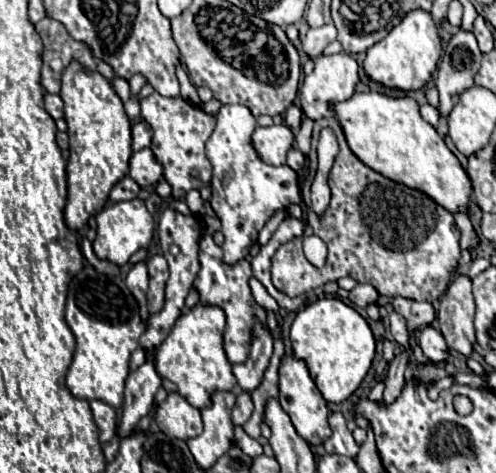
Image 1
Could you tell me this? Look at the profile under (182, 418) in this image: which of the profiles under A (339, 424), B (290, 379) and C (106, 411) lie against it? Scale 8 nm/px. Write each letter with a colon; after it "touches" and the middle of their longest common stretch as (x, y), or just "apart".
A: apart
B: apart
C: apart

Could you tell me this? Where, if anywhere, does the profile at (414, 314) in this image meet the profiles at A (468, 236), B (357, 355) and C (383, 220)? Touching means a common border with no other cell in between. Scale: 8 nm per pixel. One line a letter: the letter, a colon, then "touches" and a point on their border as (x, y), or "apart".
A: apart
B: apart
C: touches (413, 299)

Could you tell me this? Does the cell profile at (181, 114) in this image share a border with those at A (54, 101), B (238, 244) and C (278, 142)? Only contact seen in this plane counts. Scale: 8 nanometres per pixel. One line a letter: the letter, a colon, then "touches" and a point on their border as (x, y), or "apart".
A: apart
B: touches (205, 151)
C: apart

